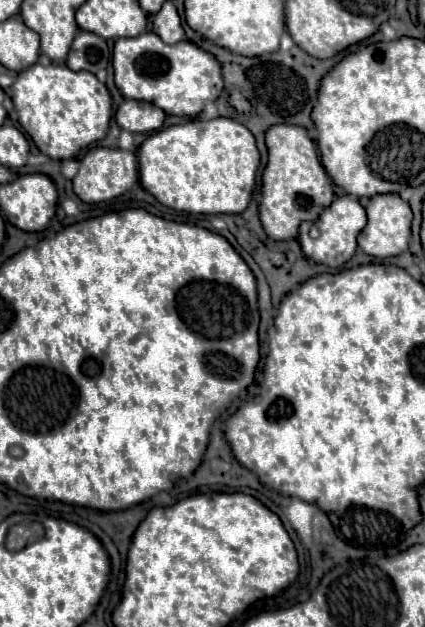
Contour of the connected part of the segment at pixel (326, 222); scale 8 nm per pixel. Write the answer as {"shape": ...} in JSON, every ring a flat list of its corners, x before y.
{"shape":[[337,196,327,210,319,216,317,222,303,222,299,230,299,242,303,248,303,254,307,258,313,258,319,264,339,268,343,266,357,250,357,234,367,224,365,208,359,204,357,198,351,196]]}

